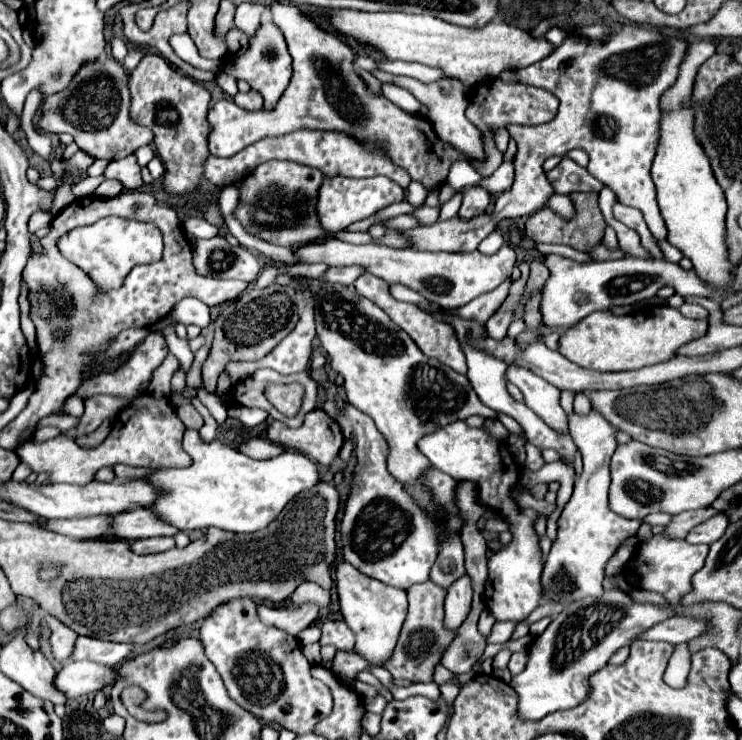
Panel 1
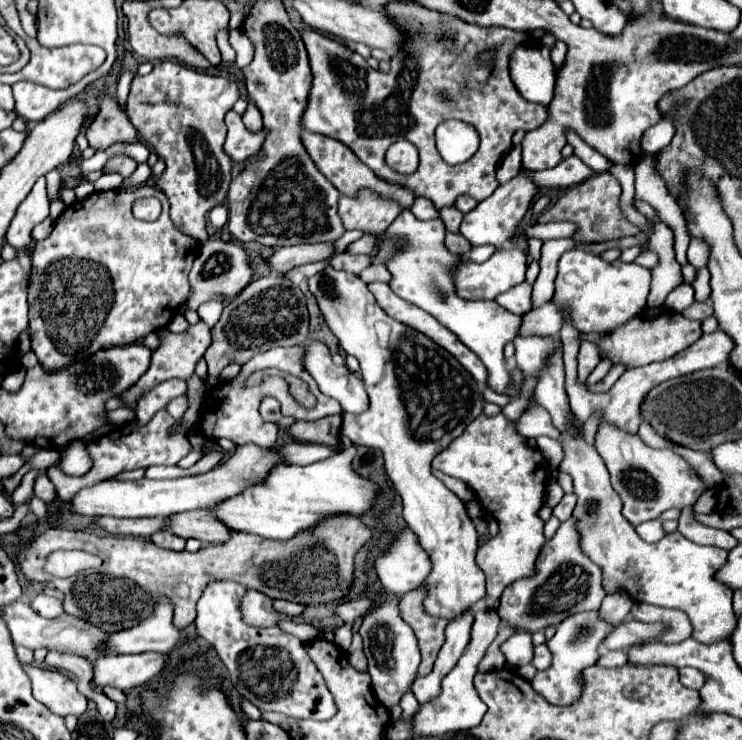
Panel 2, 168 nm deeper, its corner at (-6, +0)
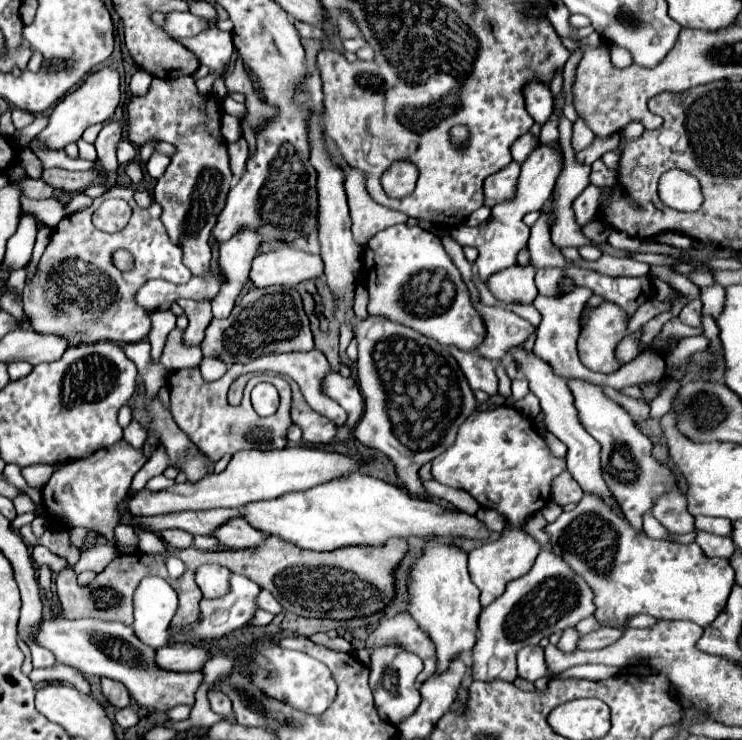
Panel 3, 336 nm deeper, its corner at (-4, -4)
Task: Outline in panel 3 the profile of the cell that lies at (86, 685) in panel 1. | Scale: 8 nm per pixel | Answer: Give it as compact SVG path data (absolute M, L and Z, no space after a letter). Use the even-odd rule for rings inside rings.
M175 642L155 652L155 664L169 672L201 670L205 660L209 660L209 654L203 648L193 646L189 642Z

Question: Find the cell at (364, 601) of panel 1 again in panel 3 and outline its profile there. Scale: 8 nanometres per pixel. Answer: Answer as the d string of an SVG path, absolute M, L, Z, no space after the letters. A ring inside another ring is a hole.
M387 644L387 646L373 646L371 650L371 664L369 664L369 686L375 696L377 712L383 720L391 720L391 724L403 722L415 708L419 706L419 690L415 688L415 678L423 670L423 662L417 654L405 650L399 644Z

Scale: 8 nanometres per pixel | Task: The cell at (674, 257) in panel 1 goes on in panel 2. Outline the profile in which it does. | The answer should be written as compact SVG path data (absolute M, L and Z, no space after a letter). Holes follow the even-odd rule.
M691 238L687 258L695 268L705 268L707 262L709 262L709 254L711 254L711 248L703 238Z

